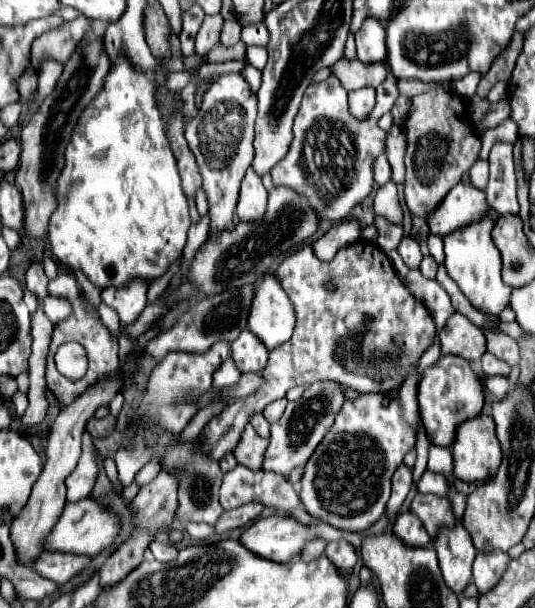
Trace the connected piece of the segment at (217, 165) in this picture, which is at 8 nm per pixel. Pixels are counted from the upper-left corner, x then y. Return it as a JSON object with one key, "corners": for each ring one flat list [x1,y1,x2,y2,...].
{"corners":[[221,75,203,95,203,105,197,117,187,125,185,139,197,159,203,177,203,191,209,201,211,233,235,223,235,203,239,183,253,161,253,125,257,117,255,93,241,75]]}

